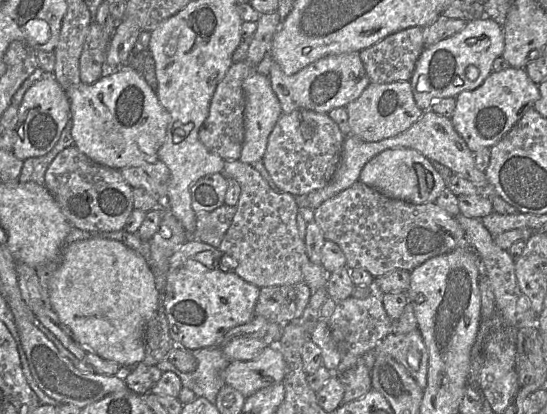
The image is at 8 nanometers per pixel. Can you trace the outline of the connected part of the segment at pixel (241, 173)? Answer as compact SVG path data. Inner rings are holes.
M240 158L225 161L222 173L227 179L236 180L241 188L236 214L219 247L222 269L236 273L246 282L259 288L304 282L302 265L309 258L306 253L305 239L299 235L297 225L299 206L294 196L287 192L273 191L260 172L250 164L240 161Z

